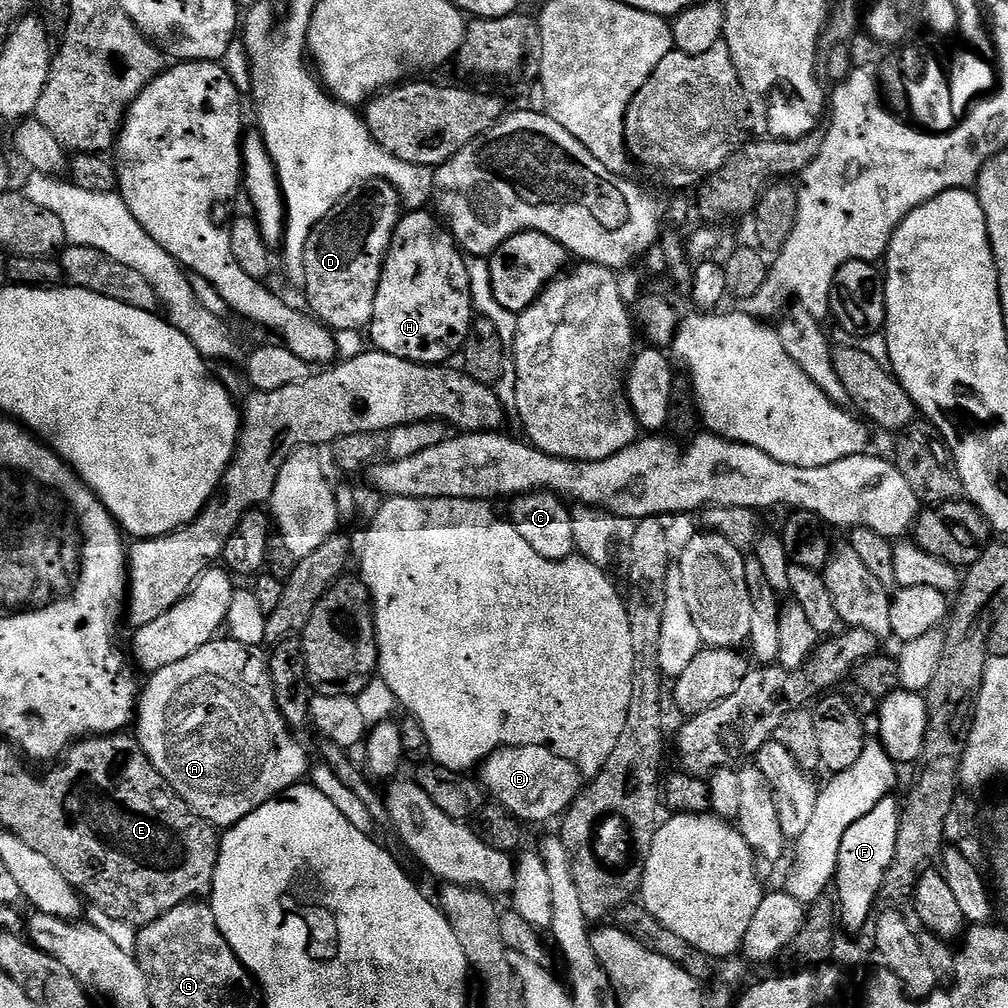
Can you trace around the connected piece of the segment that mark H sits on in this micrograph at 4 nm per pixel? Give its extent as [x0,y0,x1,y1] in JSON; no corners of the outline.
[370,210,474,365]

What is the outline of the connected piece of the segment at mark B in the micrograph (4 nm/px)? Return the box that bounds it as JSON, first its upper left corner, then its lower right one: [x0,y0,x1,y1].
[478,746,582,825]

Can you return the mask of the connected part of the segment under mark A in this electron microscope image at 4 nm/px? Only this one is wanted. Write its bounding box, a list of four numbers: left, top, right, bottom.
[134,638,310,830]

